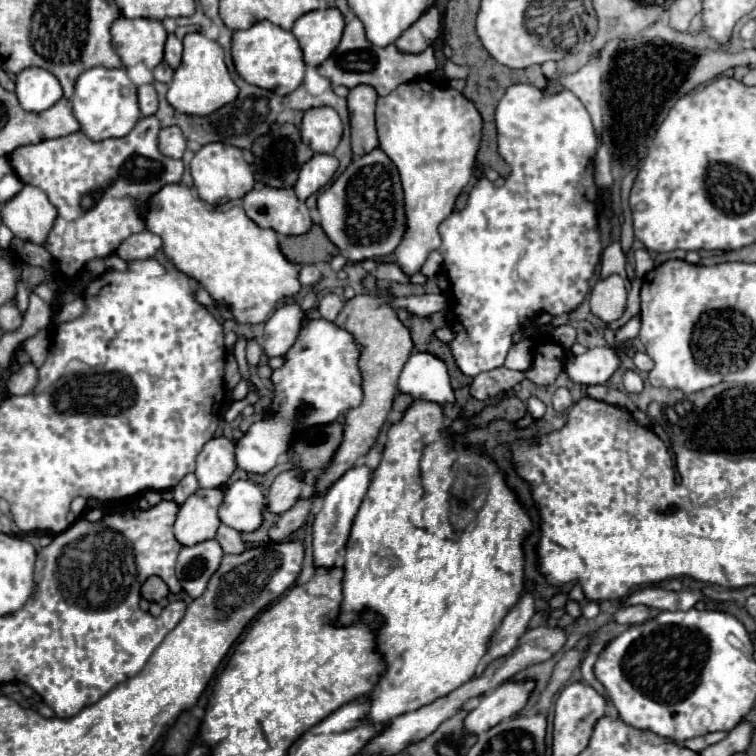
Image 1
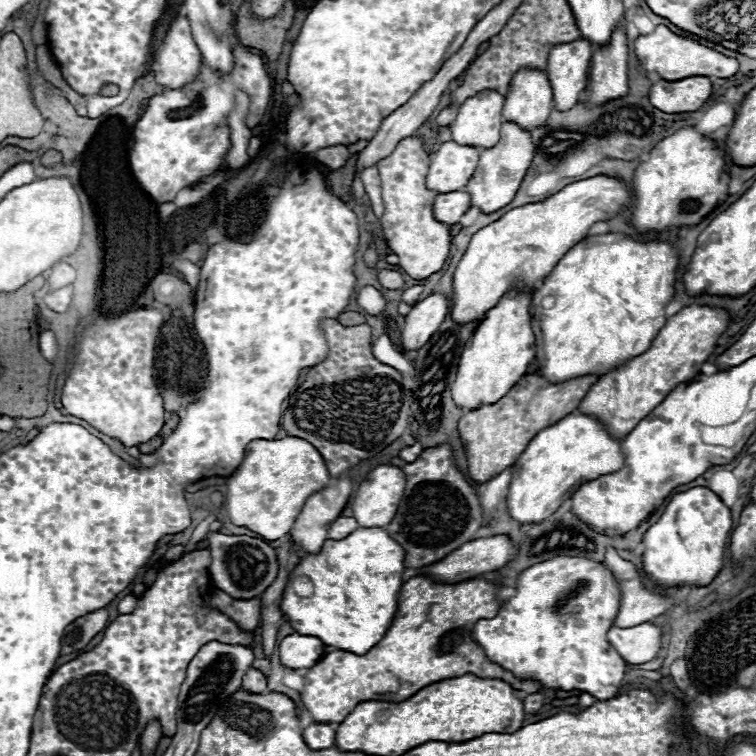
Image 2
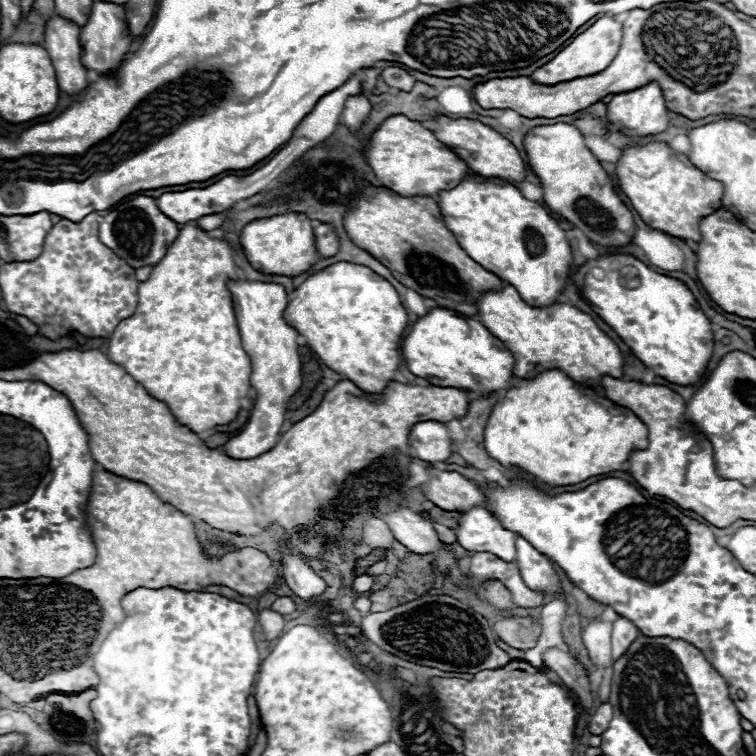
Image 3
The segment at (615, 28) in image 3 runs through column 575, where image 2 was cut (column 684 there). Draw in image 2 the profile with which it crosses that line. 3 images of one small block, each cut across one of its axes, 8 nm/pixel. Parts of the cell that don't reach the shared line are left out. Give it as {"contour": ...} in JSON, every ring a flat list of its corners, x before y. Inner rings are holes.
{"contour":[[658,26,652,34,638,36,634,42,634,52,638,58,638,68,644,74,656,72,658,78,668,80,668,82,698,76,698,74,708,76,708,78,730,78,738,72,738,60,722,56,720,52,714,52,714,50,710,50,710,48,690,40,690,38,676,36,666,26]]}

